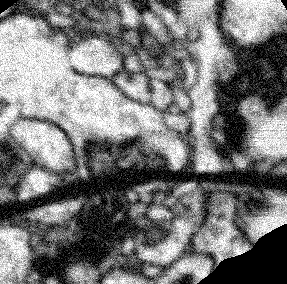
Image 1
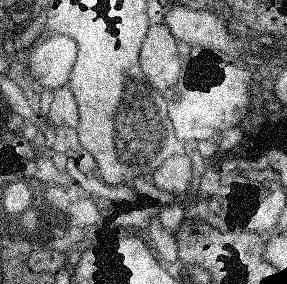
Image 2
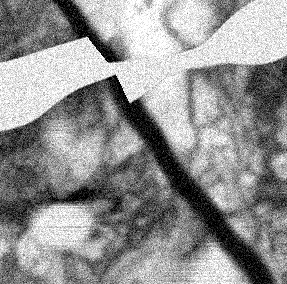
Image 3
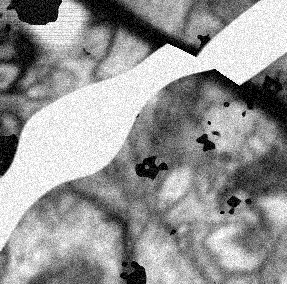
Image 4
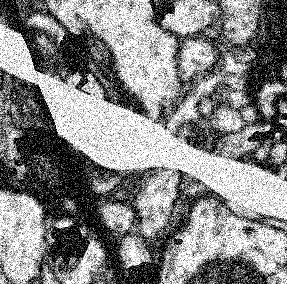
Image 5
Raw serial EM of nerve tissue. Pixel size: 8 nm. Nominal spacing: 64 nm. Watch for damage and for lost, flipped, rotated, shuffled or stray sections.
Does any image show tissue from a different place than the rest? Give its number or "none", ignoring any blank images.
none

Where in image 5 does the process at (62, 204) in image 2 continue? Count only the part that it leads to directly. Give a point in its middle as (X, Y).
(224, 119)

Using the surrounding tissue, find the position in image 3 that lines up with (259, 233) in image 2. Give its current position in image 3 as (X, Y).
(107, 262)

